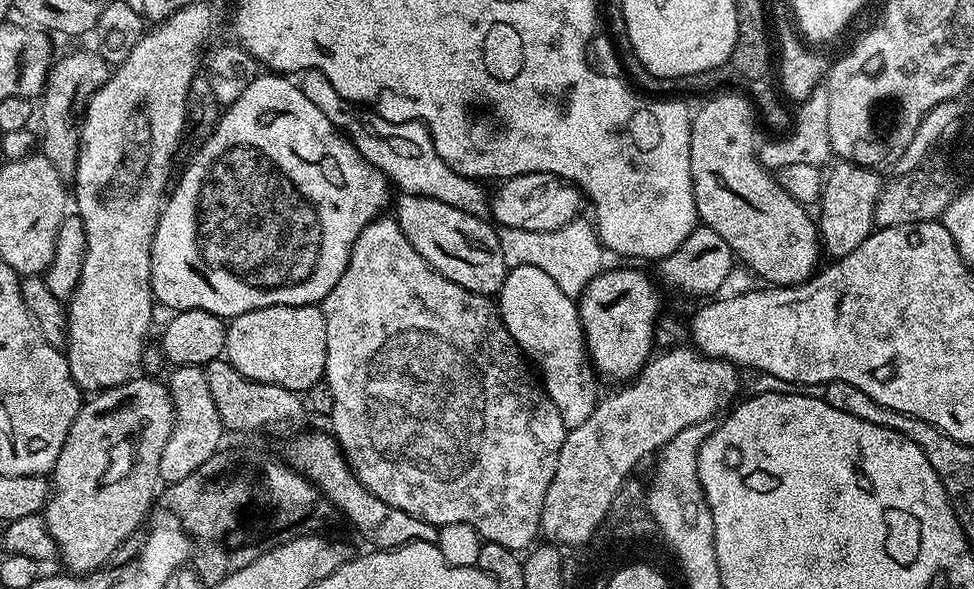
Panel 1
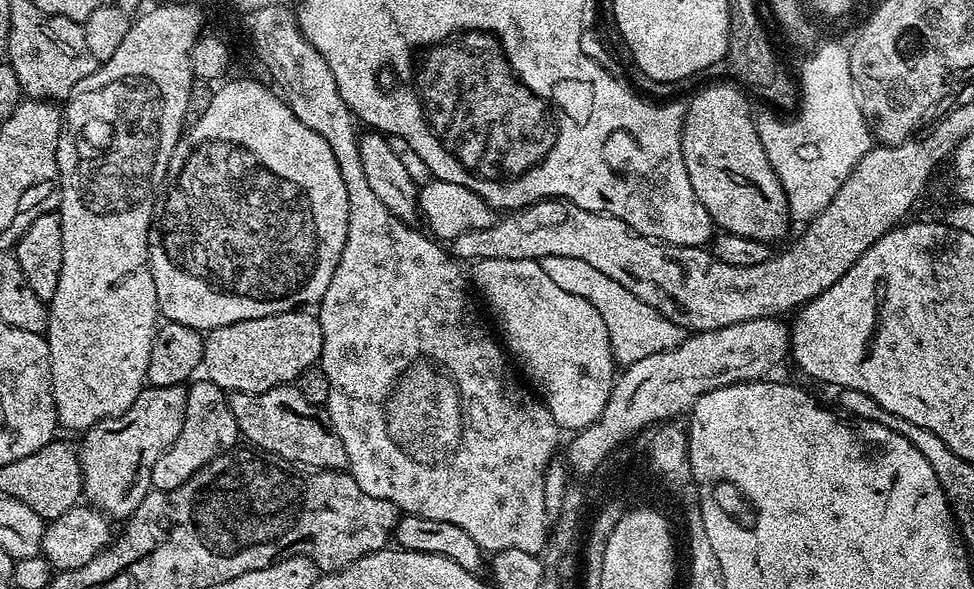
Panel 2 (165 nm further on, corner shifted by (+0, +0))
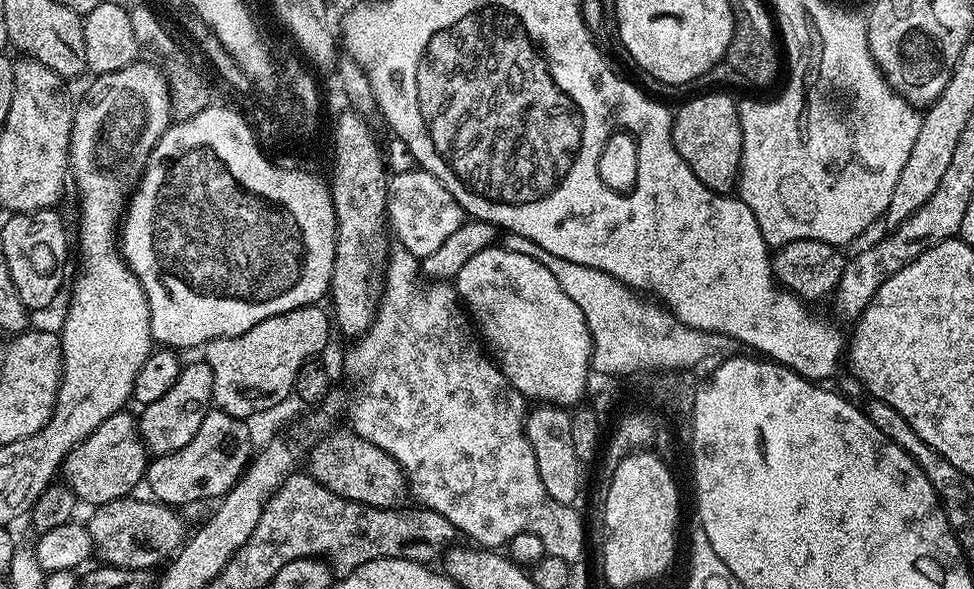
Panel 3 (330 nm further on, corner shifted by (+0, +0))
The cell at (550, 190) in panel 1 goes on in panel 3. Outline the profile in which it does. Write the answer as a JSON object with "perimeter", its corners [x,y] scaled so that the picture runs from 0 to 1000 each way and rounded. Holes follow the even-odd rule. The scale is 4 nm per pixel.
{"perimeter":[[[411,292],[398,307],[398,363],[397,379],[400,394],[408,401],[410,419],[415,421],[428,438],[446,431],[472,380],[477,379],[478,362],[468,340],[468,326],[454,316],[450,302],[440,292]]]}

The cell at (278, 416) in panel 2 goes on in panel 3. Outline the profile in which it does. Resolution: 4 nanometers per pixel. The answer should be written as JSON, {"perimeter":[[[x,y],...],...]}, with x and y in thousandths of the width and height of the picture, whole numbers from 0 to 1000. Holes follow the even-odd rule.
{"perimeter":[[[345,723],[336,737],[328,742],[314,774],[315,800],[335,832],[347,839],[356,849],[362,849],[385,862],[409,862],[420,847],[419,813],[411,788],[396,771],[384,750],[376,750],[360,725]]]}

